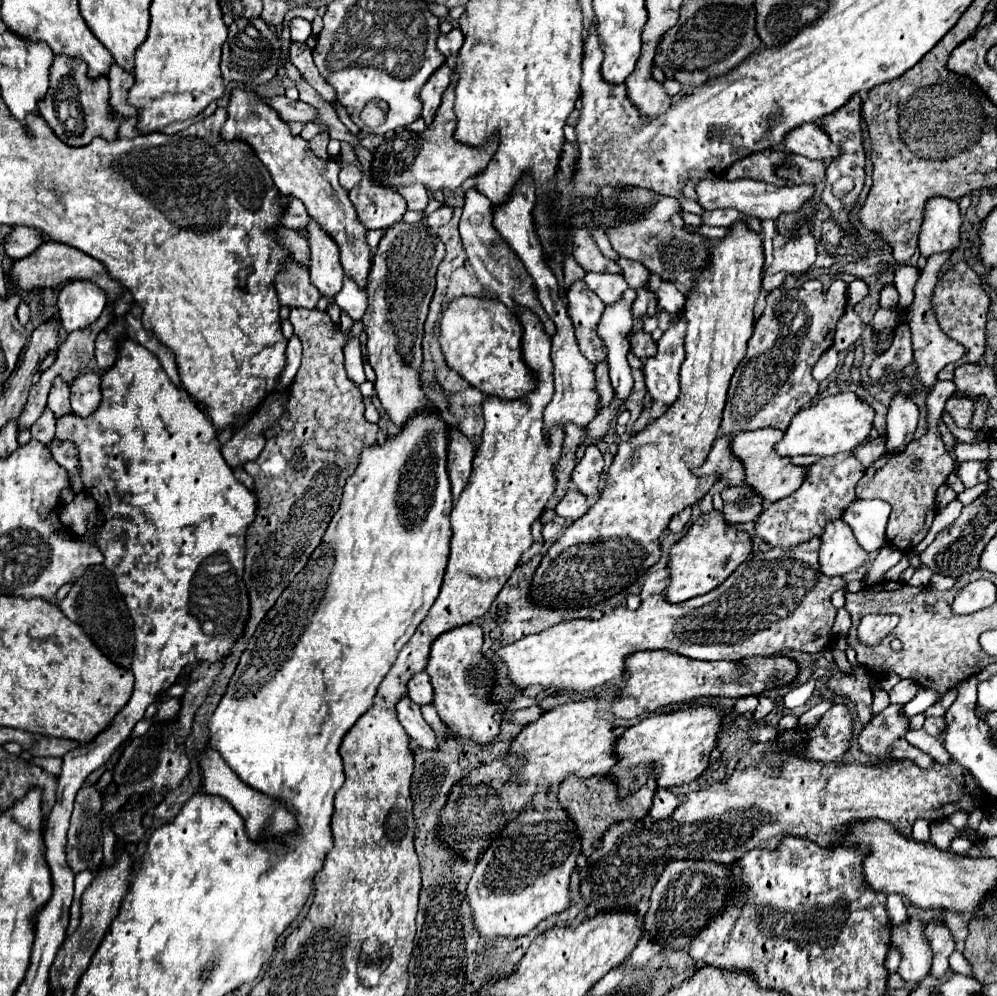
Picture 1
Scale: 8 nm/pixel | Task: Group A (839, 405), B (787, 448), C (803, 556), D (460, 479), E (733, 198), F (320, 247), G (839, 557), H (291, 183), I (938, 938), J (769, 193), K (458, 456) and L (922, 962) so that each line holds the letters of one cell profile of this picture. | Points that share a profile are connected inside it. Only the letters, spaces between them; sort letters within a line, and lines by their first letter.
A B
C
D K
E J
F
G
H
I
L

